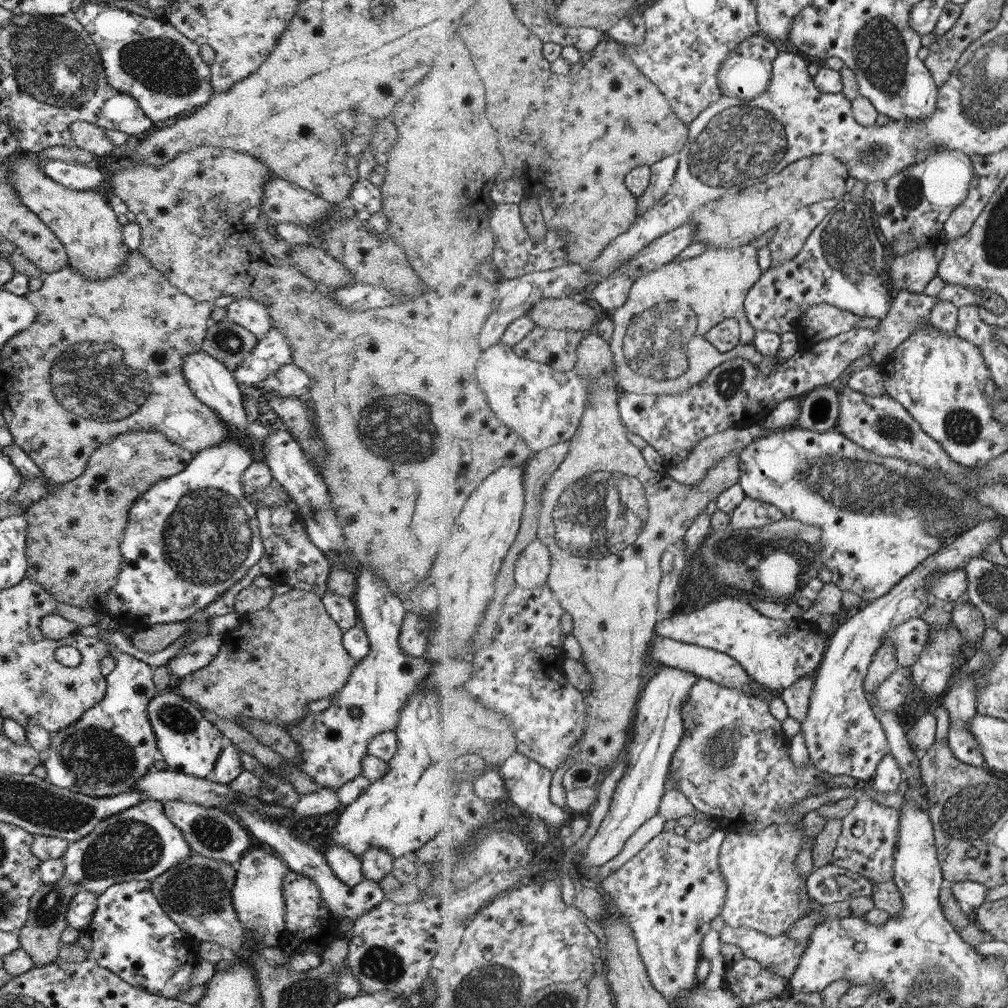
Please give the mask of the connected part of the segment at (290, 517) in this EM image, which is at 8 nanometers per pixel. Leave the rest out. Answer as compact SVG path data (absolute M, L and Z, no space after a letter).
M267 505L256 506L256 519L258 522L258 533L262 540L264 553L261 558L237 581L233 586L230 586L224 593L221 593L209 606L206 606L205 611L210 618L226 615L234 612L235 595L246 586L253 582L253 578L257 576L268 576L274 584L286 584L291 589L299 589L311 591L318 596L318 599L323 603L325 612L329 618L343 632L351 628L355 624L357 618L354 601L349 597L342 597L334 592L331 592L326 585L326 578L330 571L330 564L324 554L309 540L304 529L304 524L298 518L292 507L279 505L268 507Z

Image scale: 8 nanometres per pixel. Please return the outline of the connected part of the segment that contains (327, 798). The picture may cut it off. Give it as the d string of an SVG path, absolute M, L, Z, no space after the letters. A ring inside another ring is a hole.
M318 788L314 793L298 796L298 799L296 805L293 806L295 821L311 818L311 816L325 816L340 805L333 789Z

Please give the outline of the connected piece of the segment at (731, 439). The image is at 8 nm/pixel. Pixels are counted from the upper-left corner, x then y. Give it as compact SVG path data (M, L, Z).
M760 423L753 426L733 427L700 440L680 465L670 465L666 471L677 482L696 485L707 471L731 451L743 452L754 440L773 433Z

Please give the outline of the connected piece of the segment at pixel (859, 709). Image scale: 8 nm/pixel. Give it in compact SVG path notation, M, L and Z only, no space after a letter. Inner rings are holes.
M997 514L996 517L982 520L978 525L947 542L932 557L908 574L891 592L853 611L832 632L824 660L815 672L816 683L811 695L809 714L802 724L809 758L824 773L839 776L845 774L862 780L866 785L874 778L882 758L889 753L887 735L870 705L864 686L878 650L893 629L912 619L921 618L929 610L931 598L935 597L930 591L932 577L938 573L951 573L963 569L969 561L979 558L993 540L1000 540L1003 534L1007 533L1005 522L1005 516Z

